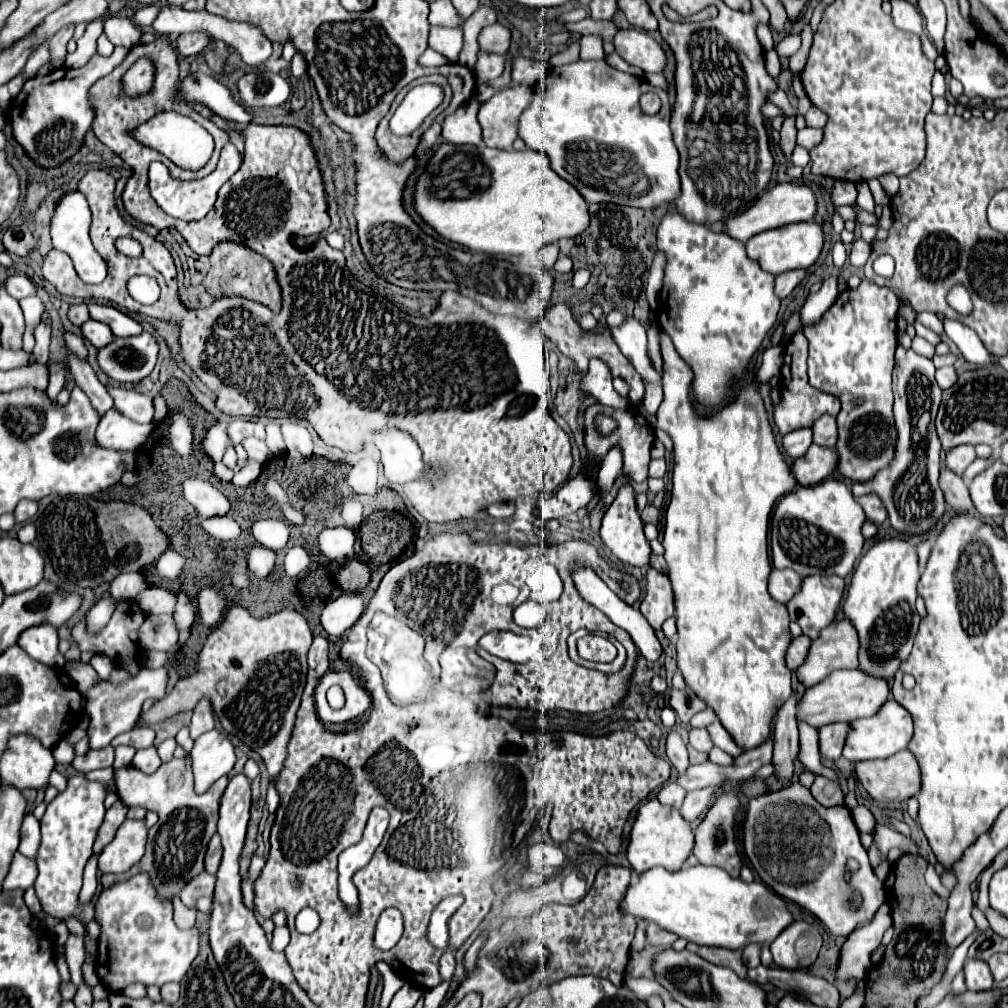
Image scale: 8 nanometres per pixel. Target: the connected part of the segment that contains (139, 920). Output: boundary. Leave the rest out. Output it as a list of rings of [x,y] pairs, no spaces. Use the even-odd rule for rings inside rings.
[[[138,873],[130,877],[128,881],[114,883],[112,887],[104,889],[100,897],[96,899],[96,921],[100,925],[100,939],[98,939],[98,959],[96,959],[96,973],[100,977],[100,983],[110,993],[120,993],[132,983],[142,983],[146,987],[156,985],[162,987],[166,983],[180,983],[184,975],[190,971],[192,961],[198,955],[198,939],[200,931],[196,927],[192,929],[180,929],[174,923],[174,907],[168,899],[160,897],[156,887],[150,881],[148,873]]]

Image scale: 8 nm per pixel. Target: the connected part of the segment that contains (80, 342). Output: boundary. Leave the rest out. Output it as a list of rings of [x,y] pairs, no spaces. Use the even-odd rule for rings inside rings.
[[[65,331],[62,340],[64,345],[66,345],[73,353],[76,353],[80,359],[87,360],[88,351],[82,336]]]

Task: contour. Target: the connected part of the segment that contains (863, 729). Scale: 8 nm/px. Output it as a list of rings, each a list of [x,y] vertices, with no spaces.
[[[894,699],[888,701],[886,707],[882,707],[874,717],[864,717],[854,721],[854,729],[850,731],[850,737],[846,739],[842,755],[848,761],[866,761],[866,759],[886,759],[894,753],[908,749],[908,743],[914,735],[914,723],[910,713]]]

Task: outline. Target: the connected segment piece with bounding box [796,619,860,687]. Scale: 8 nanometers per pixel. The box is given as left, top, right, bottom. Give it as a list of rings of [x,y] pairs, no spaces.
[[[848,619],[828,625],[822,629],[820,637],[812,641],[806,665],[796,671],[800,683],[812,687],[824,681],[832,671],[856,669],[860,665],[858,645],[858,631]]]

